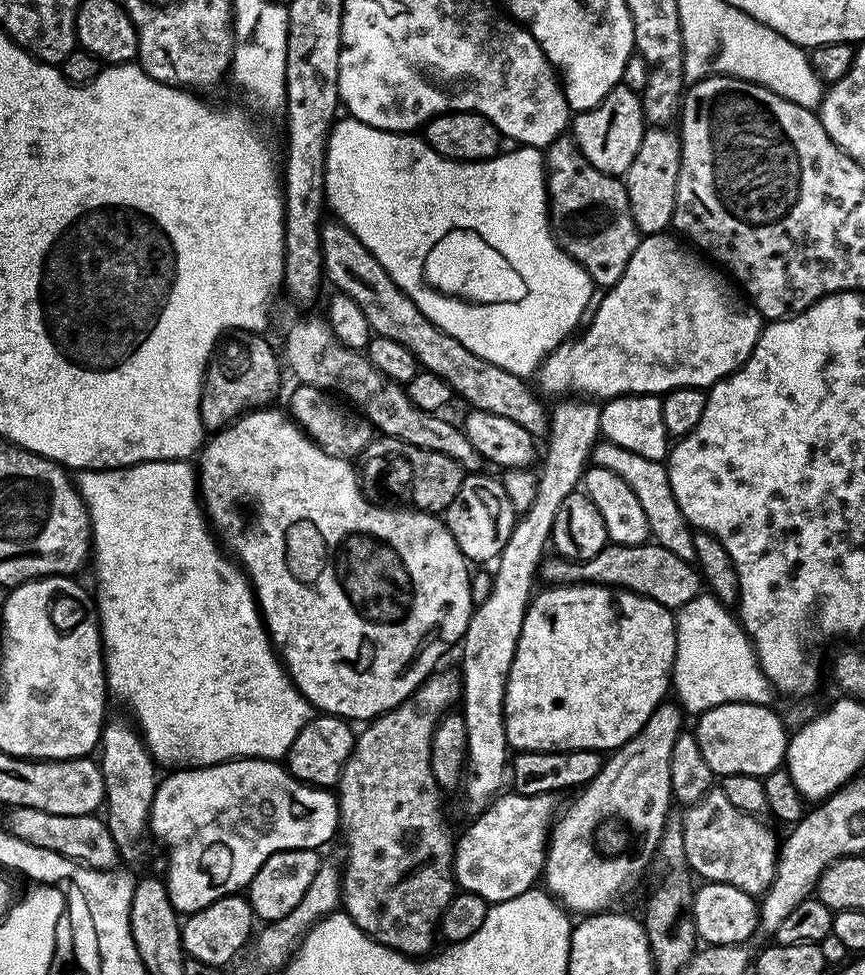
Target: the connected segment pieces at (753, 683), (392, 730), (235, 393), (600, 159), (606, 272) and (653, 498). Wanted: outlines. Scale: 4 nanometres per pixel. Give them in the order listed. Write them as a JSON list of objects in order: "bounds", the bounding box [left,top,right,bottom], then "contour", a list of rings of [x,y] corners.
[{"bounds":[671,594,774,714],"contour":[[[711,594],[695,596],[676,613],[676,661],[671,687],[685,713],[699,714],[723,704],[771,705],[774,689],[764,677],[752,642],[739,619]]]},{"bounds":[338,670,462,927],"contour":[[[437,670],[412,693],[408,699],[404,700],[396,708],[391,708],[389,712],[383,712],[381,716],[376,717],[367,726],[359,729],[356,746],[352,749],[350,758],[346,762],[346,766],[342,770],[340,775],[340,782],[338,785],[338,803],[340,806],[340,826],[339,831],[344,832],[344,840],[348,843],[348,857],[345,858],[344,864],[342,863],[342,908],[343,911],[348,913],[348,917],[352,919],[358,927],[368,926],[364,924],[364,910],[372,908],[372,902],[376,900],[376,896],[382,896],[384,892],[390,892],[392,888],[396,890],[402,882],[414,878],[418,872],[430,868],[434,862],[434,858],[440,858],[440,854],[454,854],[454,832],[448,829],[448,820],[444,817],[444,804],[440,801],[440,795],[442,795],[442,789],[439,784],[436,783],[434,774],[432,773],[432,767],[430,766],[430,750],[432,749],[432,735],[436,729],[436,724],[439,722],[440,717],[445,715],[449,710],[457,707],[458,701],[462,696],[462,676],[459,671],[453,670],[453,672],[443,672],[443,670]]]},{"bounds":[200,330,282,434],"contour":[[[239,330],[233,331],[231,334],[225,335],[223,339],[217,343],[216,347],[213,348],[211,356],[208,358],[208,364],[204,368],[204,385],[200,387],[200,424],[203,426],[205,433],[215,434],[220,432],[223,428],[233,424],[235,420],[239,420],[241,416],[246,412],[251,412],[257,408],[262,408],[273,403],[272,400],[276,396],[276,391],[280,388],[280,368],[282,372],[282,364],[278,359],[278,352],[272,349],[272,344],[267,340],[267,335],[258,332],[242,332]]]},{"bounds":[570,82,645,177],"contour":[[[622,82],[615,84],[598,106],[575,113],[570,120],[570,135],[582,150],[586,162],[590,162],[594,170],[602,170],[602,174],[611,176],[623,177],[624,172],[630,170],[630,162],[634,162],[634,154],[638,154],[638,145],[642,143],[645,130],[641,93],[630,90]]]},{"bounds":[550,200,642,289],"contour":[[[600,200],[596,208],[556,208],[550,212],[552,234],[560,244],[560,249],[585,268],[593,285],[610,289],[626,270],[626,262],[640,245],[642,233],[636,228],[634,218],[625,201]]]},{"bounds":[590,439,695,561],"contour":[[[601,439],[595,444],[590,460],[595,467],[614,470],[614,474],[618,474],[622,482],[626,482],[626,486],[634,490],[638,502],[642,505],[642,510],[646,513],[648,531],[655,543],[666,546],[666,550],[678,554],[678,558],[695,561],[693,529],[678,510],[674,490],[670,490],[667,467],[661,461],[642,458],[642,454],[634,454],[631,450],[625,450],[623,446],[614,446],[614,442],[606,439]]]}]

